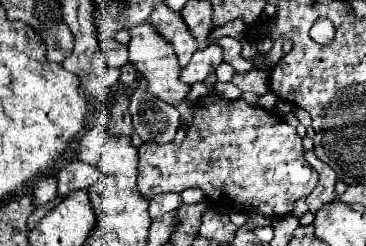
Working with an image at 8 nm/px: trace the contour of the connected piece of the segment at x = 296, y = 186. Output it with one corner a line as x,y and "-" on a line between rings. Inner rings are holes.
206,97
196,101
194,105
194,121
186,131
186,139
180,147
174,143
168,145
148,145
144,143
138,149
138,189
146,199
152,199
158,193
174,191
180,193
182,189
194,187
202,189
206,201
218,209
226,211
240,211
246,215
264,215
264,217
282,217
288,215
294,207
294,201
308,197
318,183
318,173
310,167
304,159
302,139
296,135
296,129
278,119
276,115
248,105
244,99
224,99
224,97

